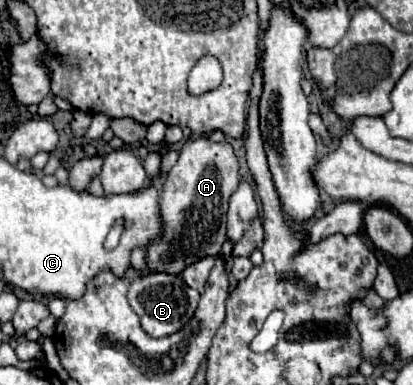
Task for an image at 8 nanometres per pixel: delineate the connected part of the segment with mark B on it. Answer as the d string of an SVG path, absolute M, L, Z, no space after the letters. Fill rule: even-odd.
M150 272L146 276L138 276L136 280L132 280L128 290L128 300L130 306L136 310L136 314L140 316L142 328L152 338L164 338L178 332L194 316L200 294L198 290L186 286L186 282L182 282L180 276L166 272Z

